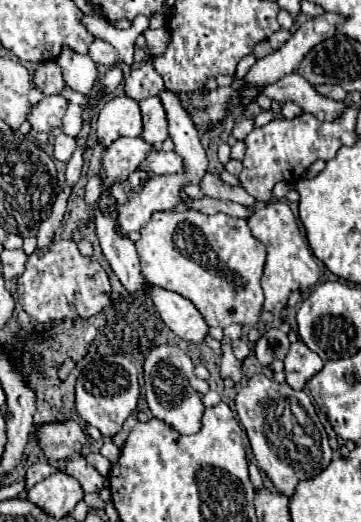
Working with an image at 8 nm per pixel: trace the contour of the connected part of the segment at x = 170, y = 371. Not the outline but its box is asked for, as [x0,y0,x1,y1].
[143,346,209,434]

